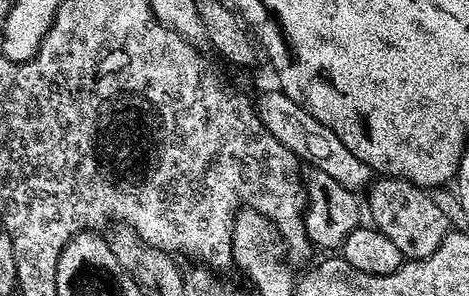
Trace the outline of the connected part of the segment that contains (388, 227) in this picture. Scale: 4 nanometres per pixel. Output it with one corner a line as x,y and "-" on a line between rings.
381,176
368,187
367,193
368,221
379,232
383,232
387,240
395,243
402,259
412,260
431,256
431,252
435,252
451,232
446,216
443,216
442,210
435,205
430,191
424,186
416,186
413,182
405,182
401,178

